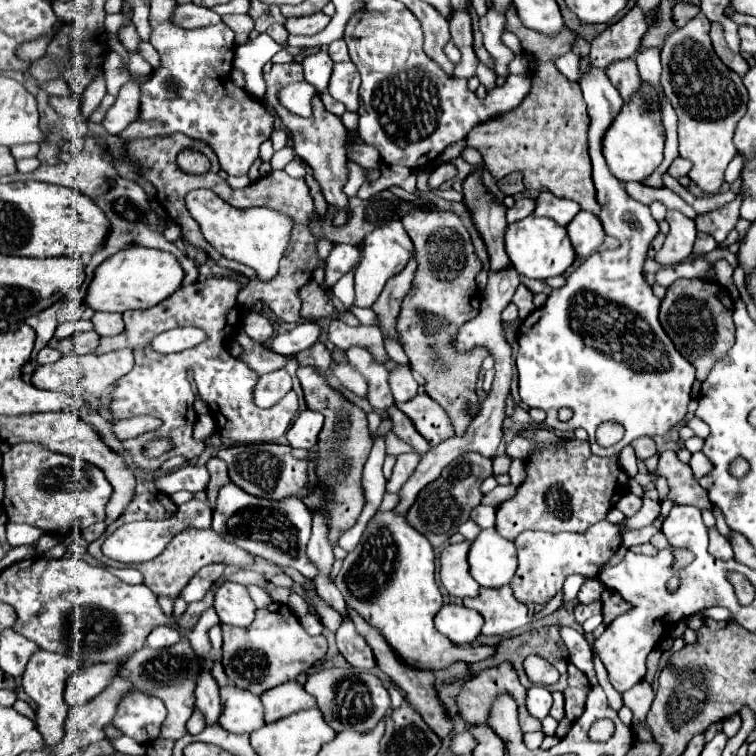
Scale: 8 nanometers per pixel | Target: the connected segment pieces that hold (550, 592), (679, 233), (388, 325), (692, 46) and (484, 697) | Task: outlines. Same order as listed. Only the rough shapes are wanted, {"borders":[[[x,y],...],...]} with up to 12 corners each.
{"borders":[[[623,530],[523,532],[511,580],[523,604],[547,604],[571,574],[593,578]],[[667,210],[671,226],[655,256],[659,264],[679,264],[693,252],[695,222]],[[417,258],[387,280],[371,306],[381,320],[383,334],[399,338],[395,316],[411,290]],[[701,14],[661,48],[689,178],[715,194],[747,112]],[[511,664],[467,680],[459,708],[467,722],[489,726],[491,704],[509,694],[525,704]]]}

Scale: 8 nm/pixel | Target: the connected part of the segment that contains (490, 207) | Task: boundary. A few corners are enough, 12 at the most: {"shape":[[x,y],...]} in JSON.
{"shape":[[481,168],[465,182],[491,258],[491,270],[507,268],[505,206],[481,186]]}

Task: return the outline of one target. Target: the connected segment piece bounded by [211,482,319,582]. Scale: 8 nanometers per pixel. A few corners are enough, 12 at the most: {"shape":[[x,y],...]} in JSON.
{"shape":[[235,484],[219,490],[213,526],[253,556],[297,568],[307,558],[311,512]]}

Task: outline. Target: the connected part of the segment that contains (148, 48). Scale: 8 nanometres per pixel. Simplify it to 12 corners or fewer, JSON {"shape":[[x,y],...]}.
{"shape":[[141,42],[143,56],[155,70],[161,66],[159,54],[149,42]]}

